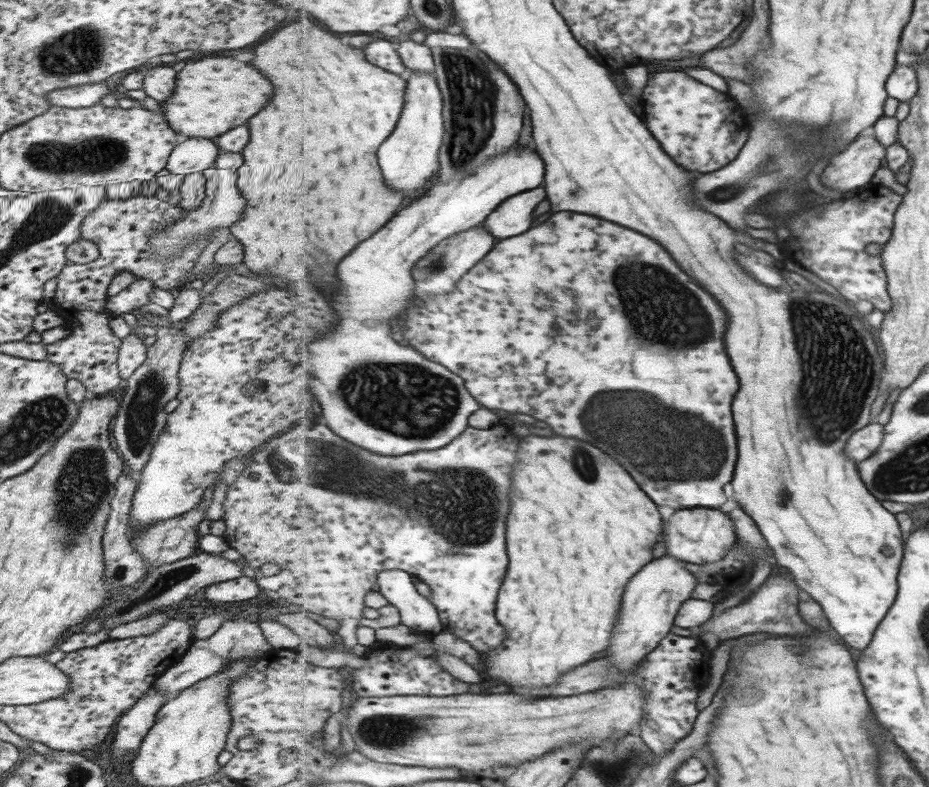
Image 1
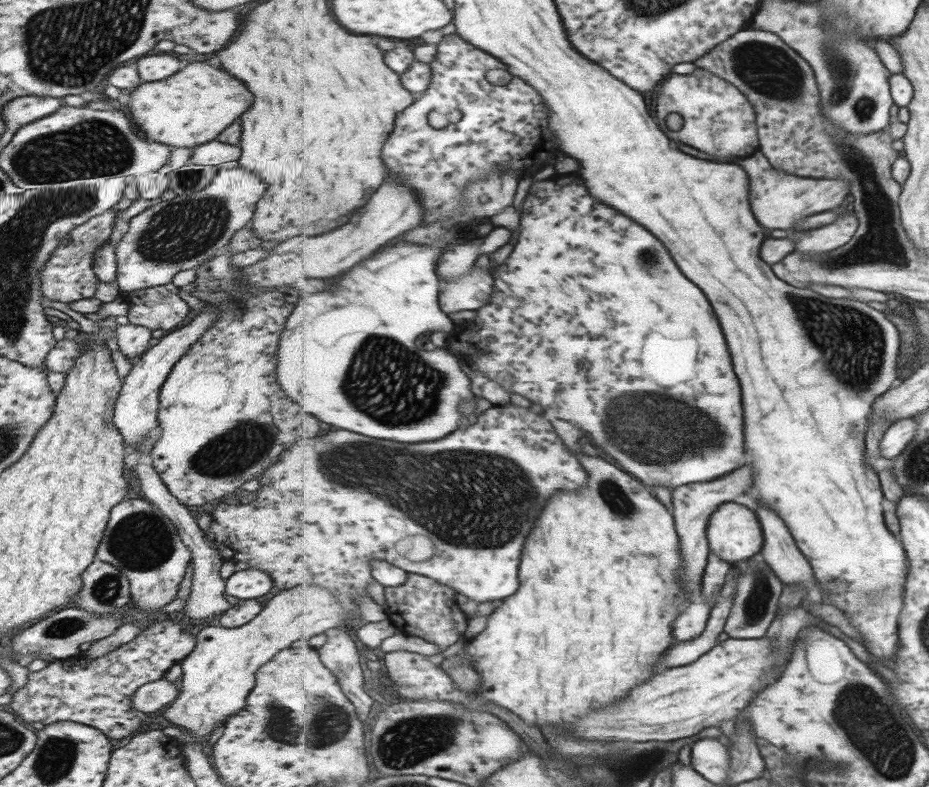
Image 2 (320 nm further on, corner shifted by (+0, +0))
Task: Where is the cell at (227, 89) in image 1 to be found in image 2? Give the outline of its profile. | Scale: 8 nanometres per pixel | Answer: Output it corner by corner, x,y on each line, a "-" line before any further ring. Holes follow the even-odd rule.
195,62
171,78
139,84
127,100
127,108
133,124
153,142
172,148
194,148
213,140
223,128
251,106
251,94
245,86
227,76
223,70

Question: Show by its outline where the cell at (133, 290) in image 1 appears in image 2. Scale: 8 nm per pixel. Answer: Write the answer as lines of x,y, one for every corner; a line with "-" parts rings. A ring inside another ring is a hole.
243,167
223,168
210,184
171,200
153,200
143,212
130,218
128,230
115,246
115,279
118,290
129,292
171,283
179,270
195,268
222,251
228,240
242,229
254,213
255,202
263,194
263,182

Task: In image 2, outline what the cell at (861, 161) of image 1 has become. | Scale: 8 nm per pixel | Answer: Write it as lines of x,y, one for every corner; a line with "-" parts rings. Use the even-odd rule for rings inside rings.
769,170
767,174
751,174
750,204
755,206
753,208
755,216
765,228
789,230
811,214
839,208
850,192
850,182
843,180
839,182
839,180
799,178
799,176
789,176
785,172

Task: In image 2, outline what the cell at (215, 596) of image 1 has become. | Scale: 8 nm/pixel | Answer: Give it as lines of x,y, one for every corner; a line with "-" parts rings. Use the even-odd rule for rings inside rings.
239,570
225,579
224,593
241,600
265,599
273,593
271,584
271,578
261,570

